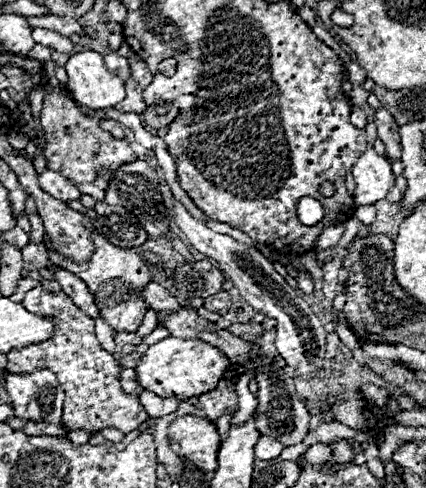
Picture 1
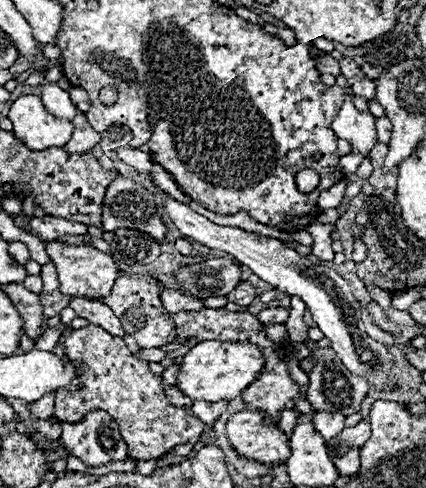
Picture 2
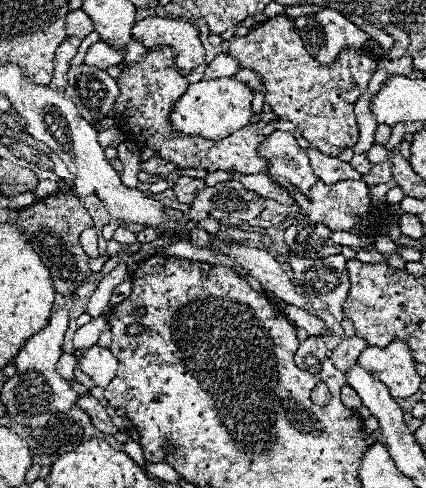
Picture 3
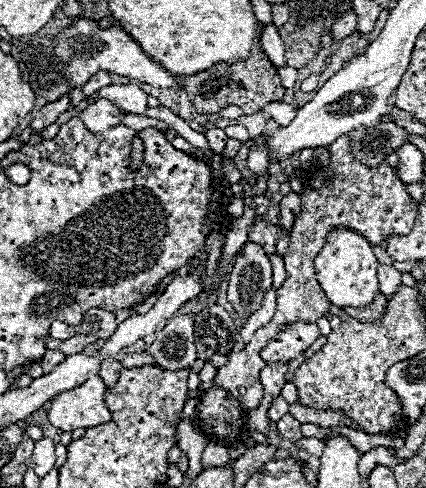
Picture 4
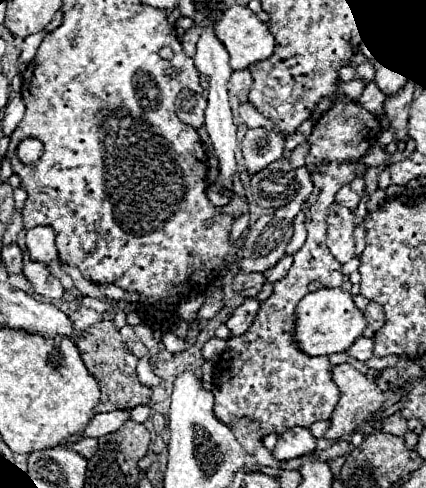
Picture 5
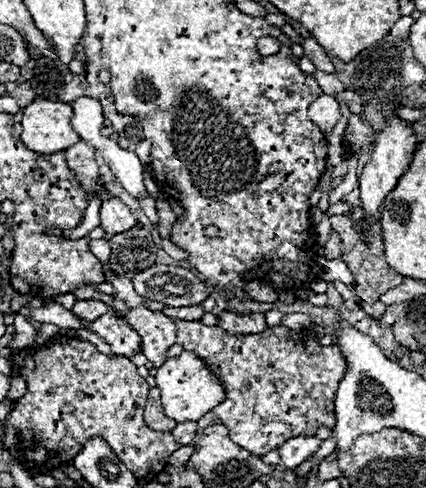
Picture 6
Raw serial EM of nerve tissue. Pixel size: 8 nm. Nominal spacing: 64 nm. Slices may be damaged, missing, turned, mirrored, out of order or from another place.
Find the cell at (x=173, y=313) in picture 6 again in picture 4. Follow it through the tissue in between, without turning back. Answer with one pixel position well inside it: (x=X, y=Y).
(x=278, y=268)

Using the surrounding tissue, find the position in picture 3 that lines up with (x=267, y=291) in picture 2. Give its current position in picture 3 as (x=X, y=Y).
(x=160, y=190)

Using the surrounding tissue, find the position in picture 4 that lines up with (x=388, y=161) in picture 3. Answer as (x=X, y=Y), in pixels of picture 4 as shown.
(x=280, y=434)

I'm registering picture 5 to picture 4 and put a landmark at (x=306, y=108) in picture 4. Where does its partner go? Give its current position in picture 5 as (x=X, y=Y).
(x=175, y=405)

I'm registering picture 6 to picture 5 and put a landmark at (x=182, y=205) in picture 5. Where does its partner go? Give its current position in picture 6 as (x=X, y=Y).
(x=212, y=200)

